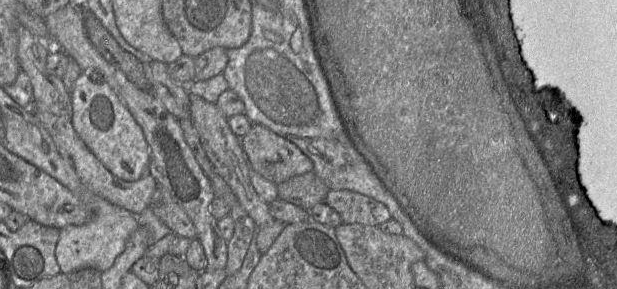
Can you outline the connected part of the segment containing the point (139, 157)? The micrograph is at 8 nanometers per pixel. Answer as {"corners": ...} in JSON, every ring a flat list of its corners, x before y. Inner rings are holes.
{"corners":[[82,72,70,93,71,123,90,151,117,178,137,181,149,172,149,147,142,128,135,121,120,97,103,81,101,75]]}

